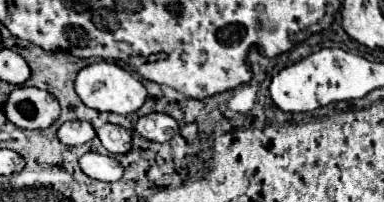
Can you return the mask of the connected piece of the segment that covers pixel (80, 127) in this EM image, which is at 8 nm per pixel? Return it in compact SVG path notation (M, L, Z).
M67 121L57 131L59 141L65 145L83 145L95 137L95 129L89 121Z

